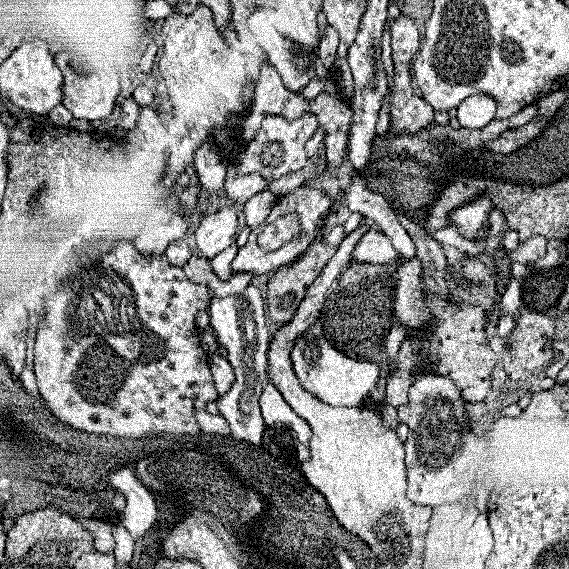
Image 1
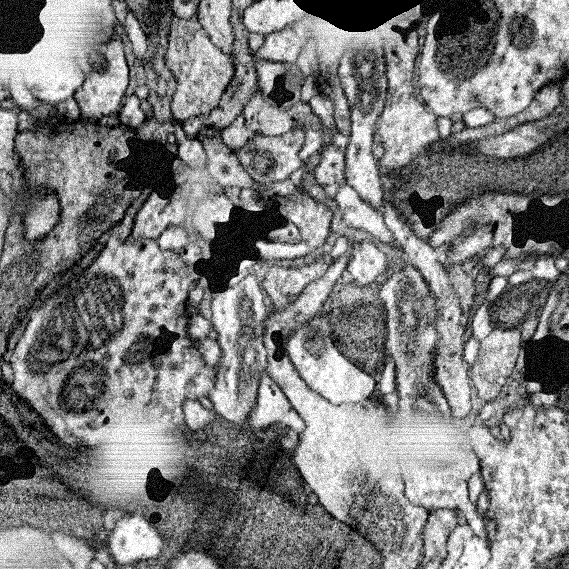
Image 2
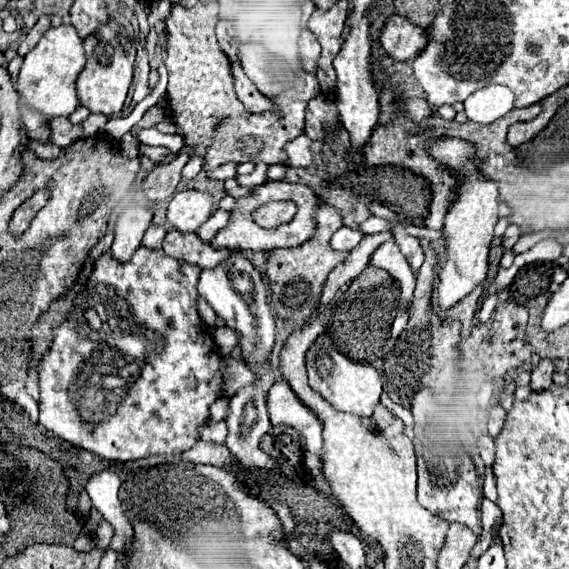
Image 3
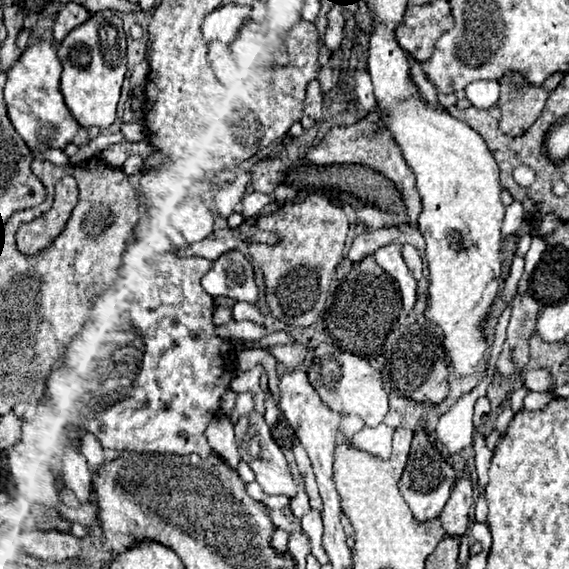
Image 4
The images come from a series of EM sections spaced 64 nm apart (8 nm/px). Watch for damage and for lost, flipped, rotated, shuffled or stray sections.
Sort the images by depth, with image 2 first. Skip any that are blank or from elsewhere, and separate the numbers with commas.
2, 1, 3, 4

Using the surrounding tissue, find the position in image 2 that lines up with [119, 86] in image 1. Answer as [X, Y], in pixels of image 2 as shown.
[127, 79]

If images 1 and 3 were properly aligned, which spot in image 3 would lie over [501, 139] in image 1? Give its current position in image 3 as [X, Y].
[510, 135]

